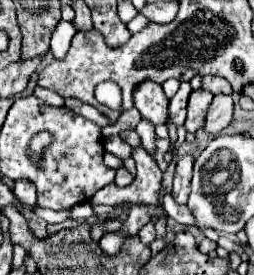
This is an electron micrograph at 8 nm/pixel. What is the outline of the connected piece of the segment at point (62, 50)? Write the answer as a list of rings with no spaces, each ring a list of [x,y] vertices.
[[[60,21],[52,33],[52,43],[50,43],[50,49],[54,53],[54,57],[62,59],[70,47],[70,41],[76,33],[76,27],[70,23],[70,21]]]

